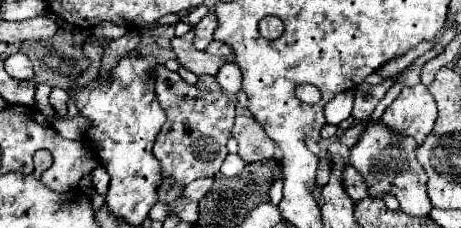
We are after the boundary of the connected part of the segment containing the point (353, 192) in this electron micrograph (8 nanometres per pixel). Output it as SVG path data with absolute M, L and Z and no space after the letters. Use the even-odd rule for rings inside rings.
M349 164L345 166L345 172L341 174L341 180L345 184L345 192L349 194L349 198L353 198L353 202L359 202L359 200L369 196L361 174L353 166L349 166Z

